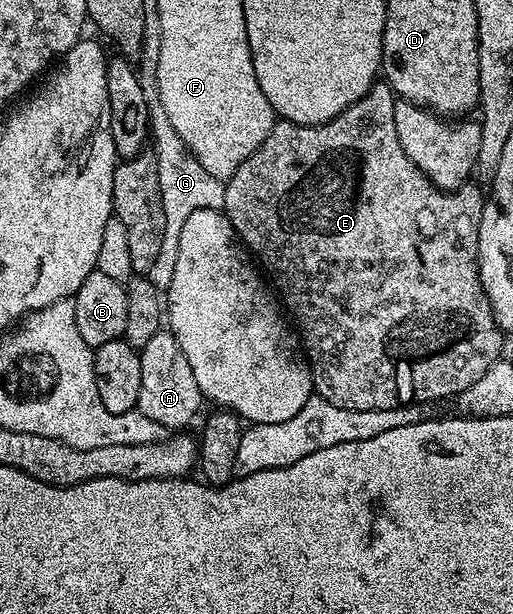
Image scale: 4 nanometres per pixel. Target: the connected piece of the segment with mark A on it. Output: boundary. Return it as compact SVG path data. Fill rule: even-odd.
M162 331L155 334L139 352L143 367L143 383L139 387L136 412L147 415L147 419L159 423L167 431L181 431L189 427L185 425L192 423L193 416L200 411L201 405L203 406L203 398L199 391L199 383L195 383L195 375L191 372L191 363L187 363L187 355L183 355L179 343L172 333Z

